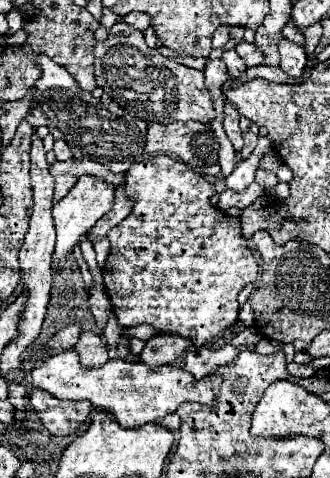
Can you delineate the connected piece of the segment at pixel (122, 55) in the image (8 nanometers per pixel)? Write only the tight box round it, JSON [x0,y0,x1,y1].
[94,21,216,123]

